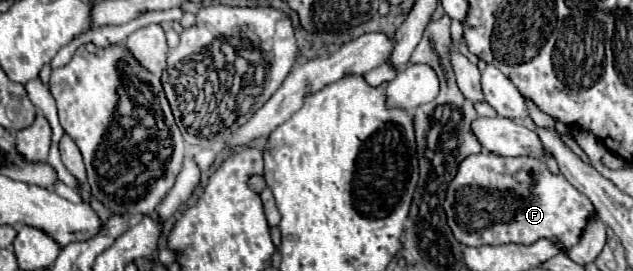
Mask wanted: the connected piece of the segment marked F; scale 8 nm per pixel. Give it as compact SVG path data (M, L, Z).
M497 153L469 155L459 163L457 175L447 187L443 209L455 239L463 245L533 245L539 239L549 239L565 253L581 241L585 225L595 215L595 205L589 197L579 193L563 173L551 173L545 161L537 157L503 157Z

